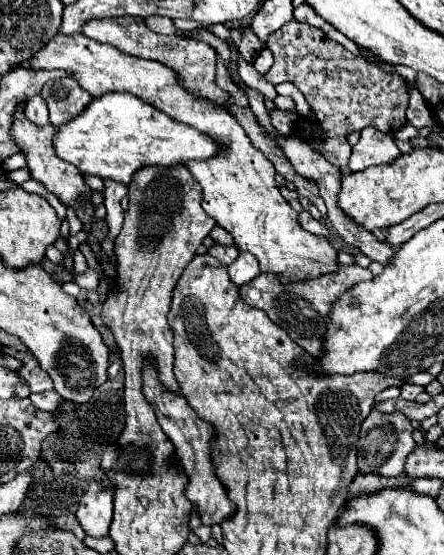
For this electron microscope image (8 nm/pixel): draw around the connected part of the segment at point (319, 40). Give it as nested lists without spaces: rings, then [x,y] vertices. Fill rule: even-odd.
[[[290,21],[274,31],[266,43],[274,53],[274,65],[266,73],[270,83],[294,83],[310,105],[310,115],[296,121],[296,133],[318,149],[336,167],[346,167],[350,149],[344,149],[344,139],[358,129],[376,127],[384,133],[396,133],[406,121],[408,93],[406,83],[400,75],[382,73],[376,65],[358,55],[352,55],[336,41],[326,39],[324,31]],[[314,119],[318,129],[314,129]],[[318,139],[324,139],[318,143]]]

